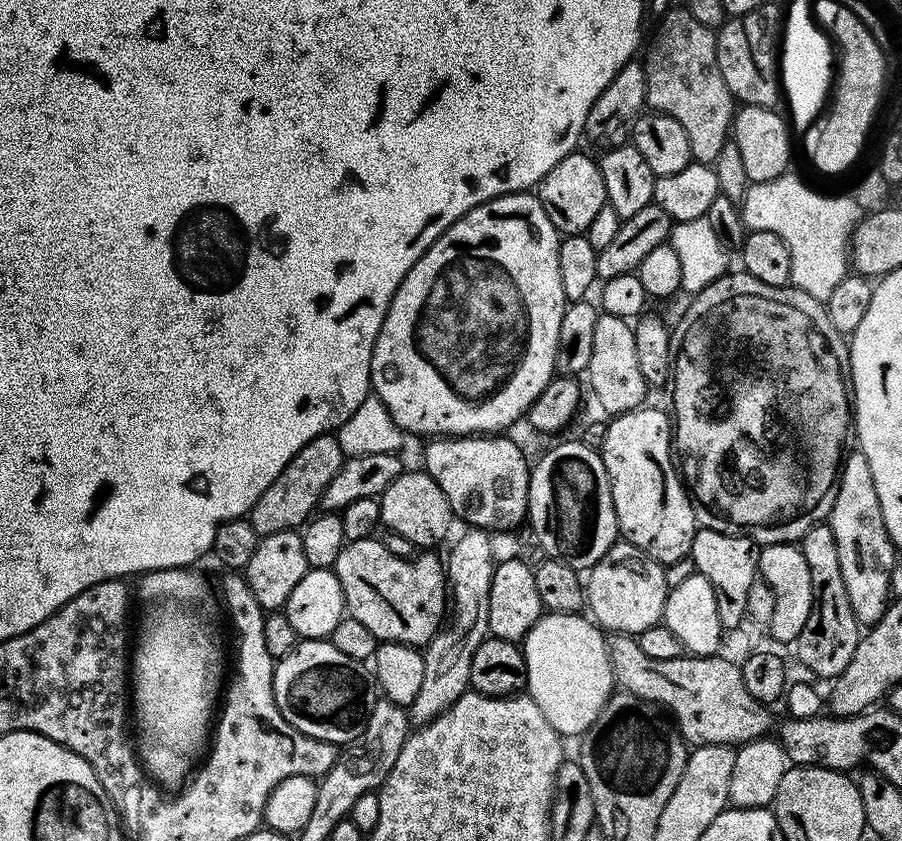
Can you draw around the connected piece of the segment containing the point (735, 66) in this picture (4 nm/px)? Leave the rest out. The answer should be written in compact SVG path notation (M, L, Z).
M766 2L760 8L750 10L745 16L733 16L725 19L716 32L716 53L718 54L718 70L722 70L722 78L730 94L741 105L753 104L763 108L775 109L776 103L782 100L782 68L778 57L782 52L782 8L772 2Z

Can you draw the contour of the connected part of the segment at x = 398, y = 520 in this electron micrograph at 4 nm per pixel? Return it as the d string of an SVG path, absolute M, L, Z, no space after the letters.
M423 470L401 472L384 493L379 496L380 522L388 532L406 538L417 549L432 550L435 544L440 544L448 536L448 531L454 525L454 517L450 502L446 502L446 494L442 494L442 486L434 482L434 478Z

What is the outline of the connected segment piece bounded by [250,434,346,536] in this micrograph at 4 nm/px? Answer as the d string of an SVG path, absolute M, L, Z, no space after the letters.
M325 434L306 442L294 458L266 486L264 493L256 499L256 505L252 507L250 519L254 530L259 536L278 534L282 530L296 530L308 523L310 517L320 508L320 500L324 492L330 486L330 480L345 462L344 451L339 439L335 435Z

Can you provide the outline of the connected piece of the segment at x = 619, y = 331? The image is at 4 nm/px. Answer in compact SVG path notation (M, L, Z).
M601 314L598 326L594 326L594 347L590 353L590 366L586 373L588 384L596 395L596 400L608 411L608 414L629 412L645 403L644 395L650 392L646 378L642 378L642 370L638 367L638 353L634 346L635 327L629 321L618 318L614 314Z

